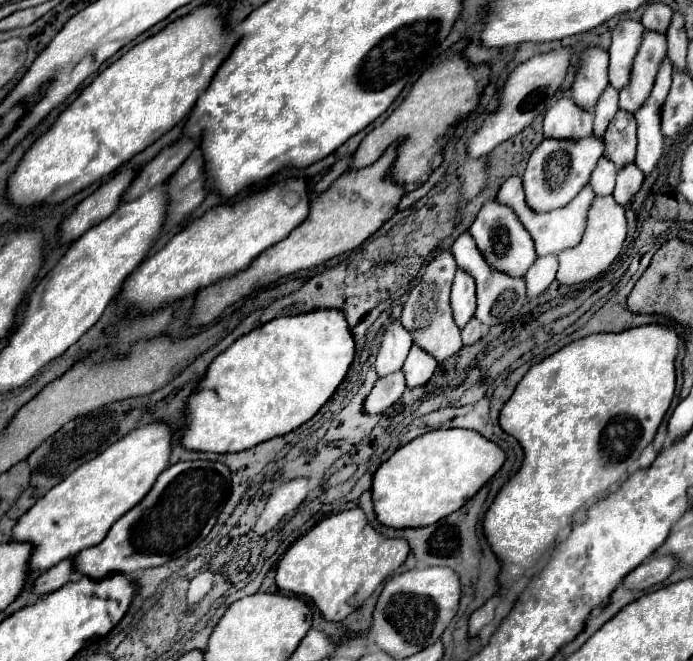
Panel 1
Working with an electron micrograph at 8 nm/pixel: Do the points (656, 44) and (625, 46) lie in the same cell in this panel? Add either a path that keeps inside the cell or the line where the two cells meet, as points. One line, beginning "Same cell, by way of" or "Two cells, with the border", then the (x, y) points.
Two cells, with the border (619, 92), (629, 85), (633, 62), (647, 30)

